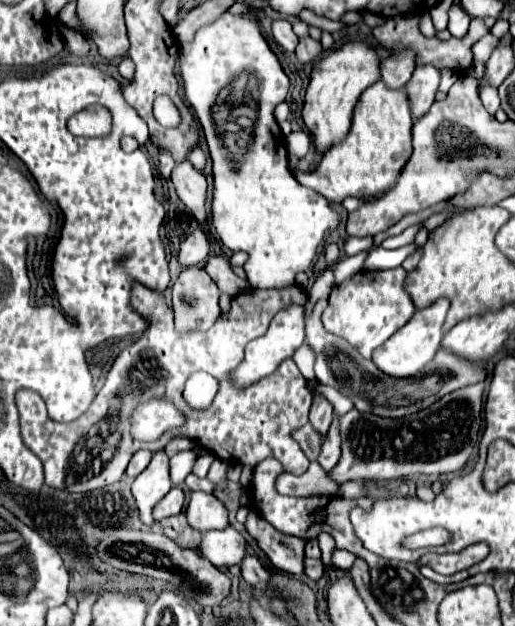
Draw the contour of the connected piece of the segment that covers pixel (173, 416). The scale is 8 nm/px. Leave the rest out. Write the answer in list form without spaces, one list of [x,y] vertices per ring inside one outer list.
[[[151,398],[149,402],[139,404],[131,412],[131,438],[153,442],[161,438],[167,430],[179,428],[185,424],[185,416],[181,410],[169,402],[169,398]]]

